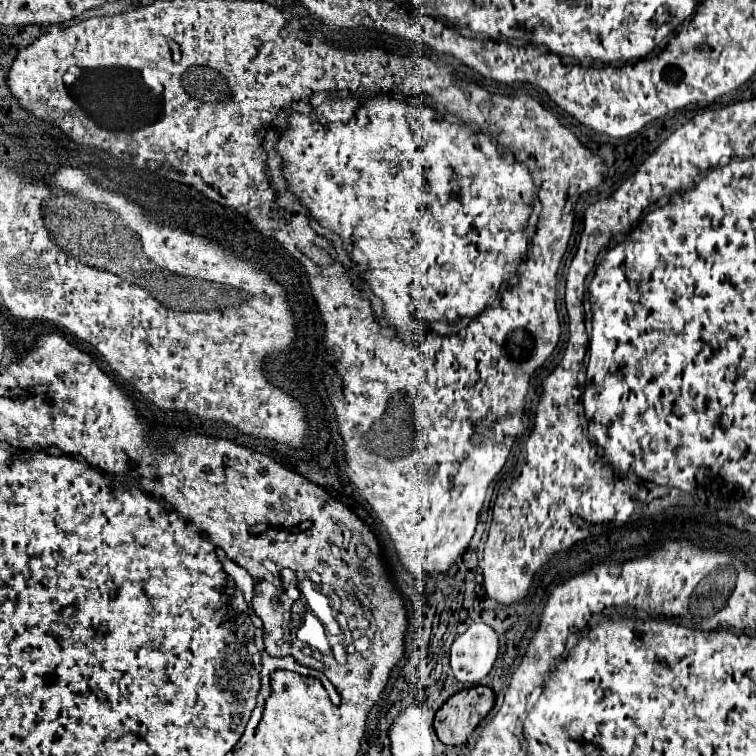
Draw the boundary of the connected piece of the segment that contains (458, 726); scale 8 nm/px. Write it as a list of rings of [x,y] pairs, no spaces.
[[[475,686],[451,696],[435,714],[435,732],[443,744],[465,744],[473,730],[495,706],[495,694],[487,686]]]

